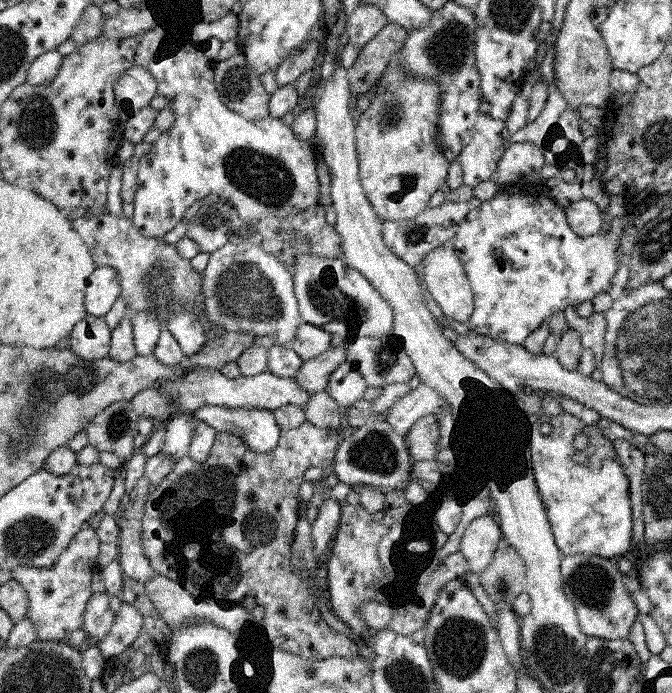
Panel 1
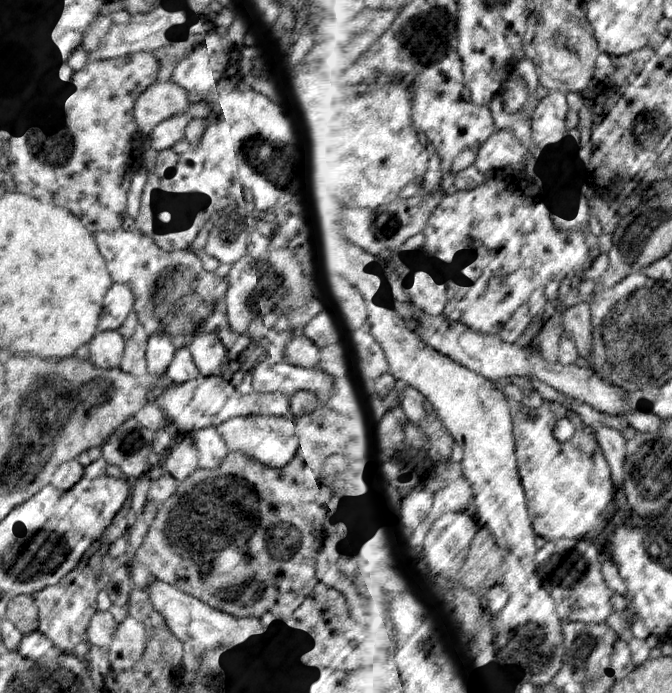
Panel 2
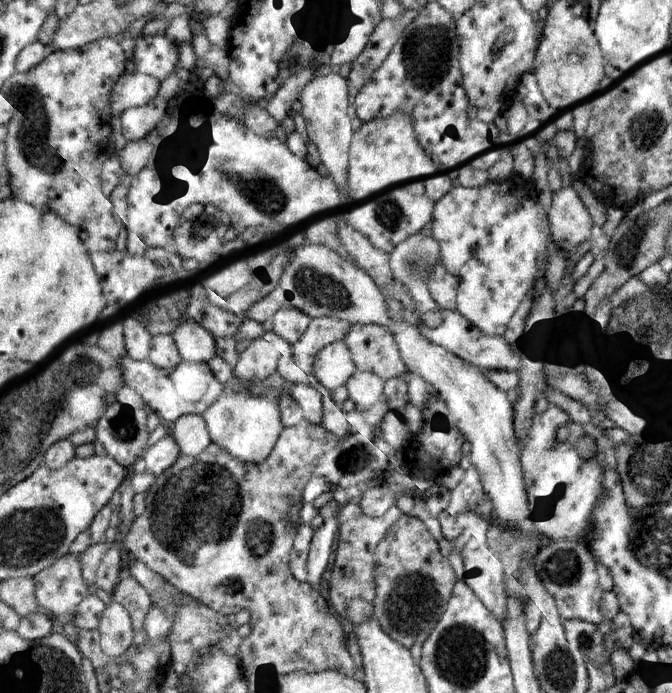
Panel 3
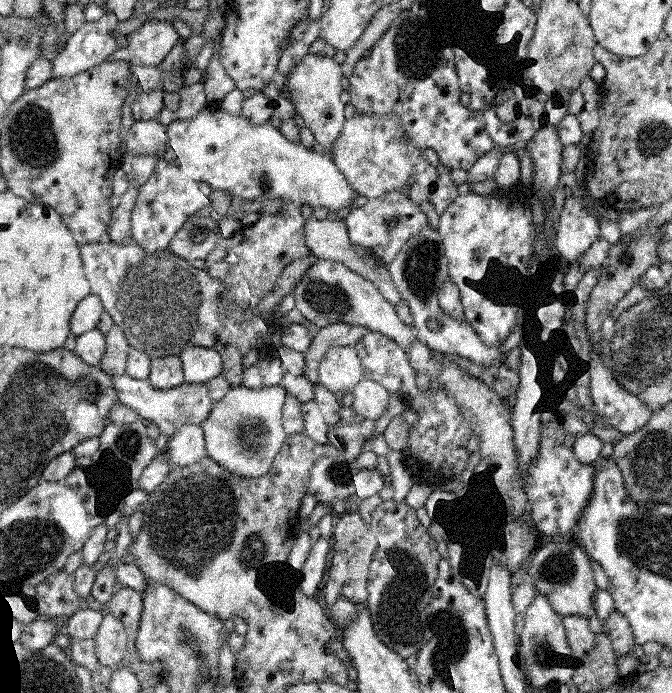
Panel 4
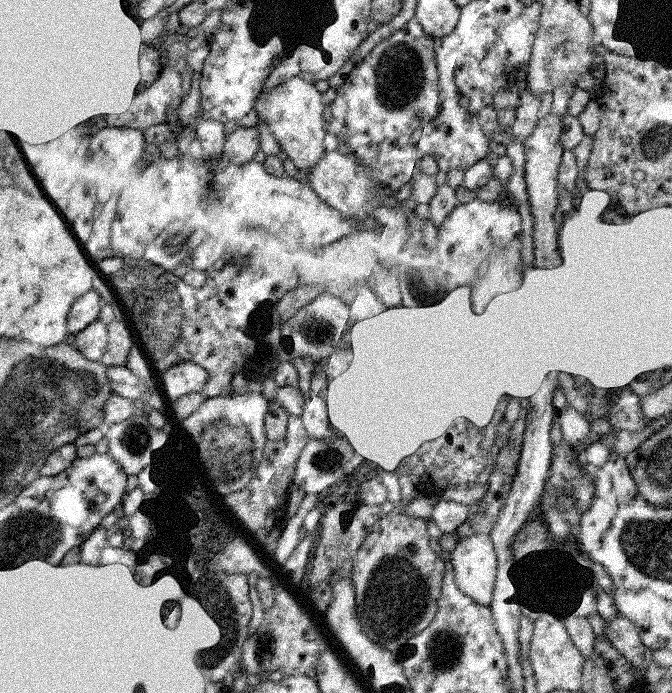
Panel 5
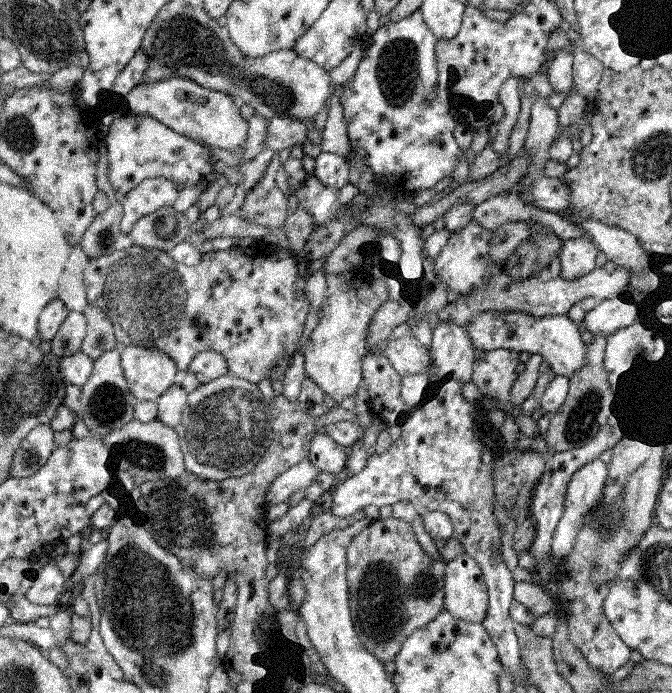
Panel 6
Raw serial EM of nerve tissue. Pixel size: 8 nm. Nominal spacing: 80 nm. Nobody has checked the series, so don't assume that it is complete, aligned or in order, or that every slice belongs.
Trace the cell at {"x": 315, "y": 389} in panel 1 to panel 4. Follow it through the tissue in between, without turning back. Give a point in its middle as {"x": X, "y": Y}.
{"x": 340, "y": 335}

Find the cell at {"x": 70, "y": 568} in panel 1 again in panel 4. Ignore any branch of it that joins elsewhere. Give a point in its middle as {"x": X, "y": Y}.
{"x": 57, "y": 600}

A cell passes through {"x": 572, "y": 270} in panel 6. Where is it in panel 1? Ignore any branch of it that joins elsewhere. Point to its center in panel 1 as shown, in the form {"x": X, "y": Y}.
{"x": 584, "y": 217}

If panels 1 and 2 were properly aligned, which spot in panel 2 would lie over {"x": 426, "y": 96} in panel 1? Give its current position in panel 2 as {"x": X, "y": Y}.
{"x": 412, "y": 82}

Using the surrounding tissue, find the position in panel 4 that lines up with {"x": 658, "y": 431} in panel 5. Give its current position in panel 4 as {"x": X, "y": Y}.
{"x": 644, "y": 426}

